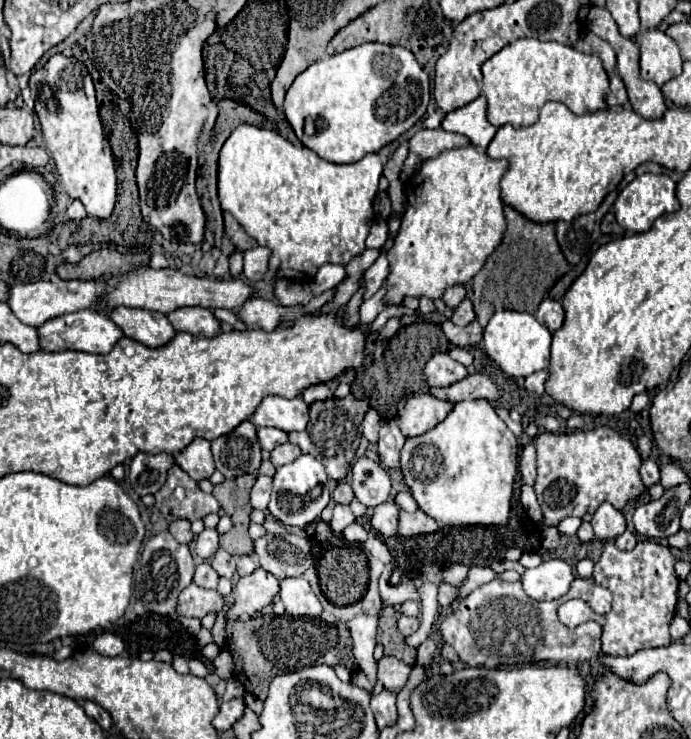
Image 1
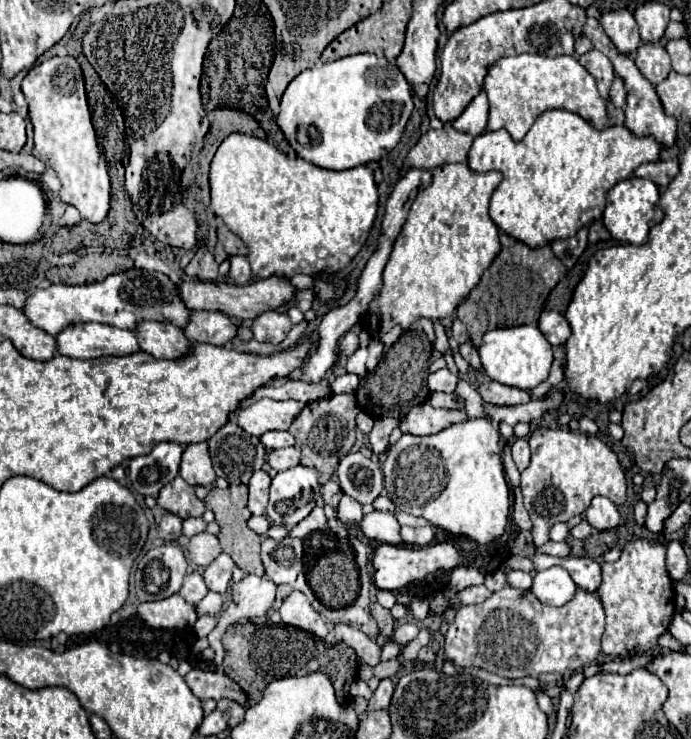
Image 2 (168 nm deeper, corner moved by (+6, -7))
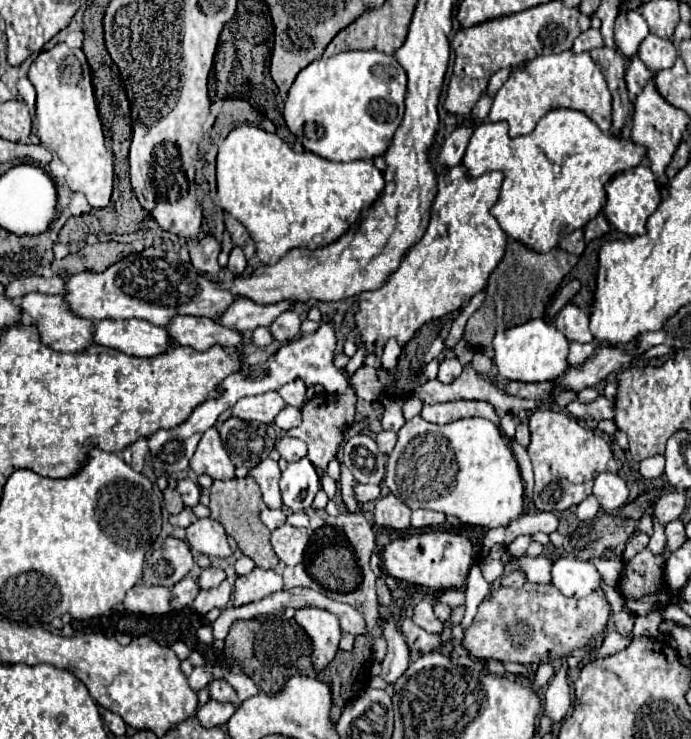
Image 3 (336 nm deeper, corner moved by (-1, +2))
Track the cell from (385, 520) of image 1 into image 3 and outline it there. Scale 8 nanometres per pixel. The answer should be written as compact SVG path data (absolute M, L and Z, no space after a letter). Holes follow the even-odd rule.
M387 494L375 500L373 516L379 526L393 528L393 530L405 530L409 528L411 510L399 498L395 498L393 494Z

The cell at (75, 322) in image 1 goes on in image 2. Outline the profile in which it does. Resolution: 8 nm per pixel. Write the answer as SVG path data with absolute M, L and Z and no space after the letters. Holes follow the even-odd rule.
M102 323L72 325L56 335L58 353L74 359L96 359L102 355L132 355L140 351L138 339L130 329Z

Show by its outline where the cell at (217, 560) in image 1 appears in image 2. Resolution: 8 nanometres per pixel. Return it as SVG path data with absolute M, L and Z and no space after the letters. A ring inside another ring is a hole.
M222 553L218 555L206 569L204 569L204 583L210 591L216 591L220 595L226 595L228 583L232 579L232 569L234 569L234 561L230 555Z

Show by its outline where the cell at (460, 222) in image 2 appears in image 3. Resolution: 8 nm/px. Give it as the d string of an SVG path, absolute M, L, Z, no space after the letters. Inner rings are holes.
M457 164L447 172L437 174L437 194L431 206L431 218L423 238L407 250L399 268L393 274L389 274L389 278L379 290L363 292L359 296L359 312L355 314L355 322L363 342L369 348L381 350L389 338L395 338L401 346L405 346L425 322L433 318L441 318L461 308L465 302L469 302L477 292L485 288L489 274L503 258L505 246L507 246L507 234L501 230L499 222L489 212L499 198L501 182L503 182L503 174L499 170L485 172L479 178L473 178L467 174L463 164Z

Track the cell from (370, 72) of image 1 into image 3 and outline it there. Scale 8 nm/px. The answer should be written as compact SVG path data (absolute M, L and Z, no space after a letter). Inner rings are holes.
M349 50L305 66L285 100L283 118L305 150L333 160L371 160L387 152L405 112L407 74L389 54Z

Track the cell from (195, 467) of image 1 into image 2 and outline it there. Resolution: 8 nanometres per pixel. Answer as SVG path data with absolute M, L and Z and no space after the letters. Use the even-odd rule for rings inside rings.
M190 443L184 449L180 463L180 477L188 485L212 485L216 481L216 473L212 469L212 461L208 455L208 443Z

